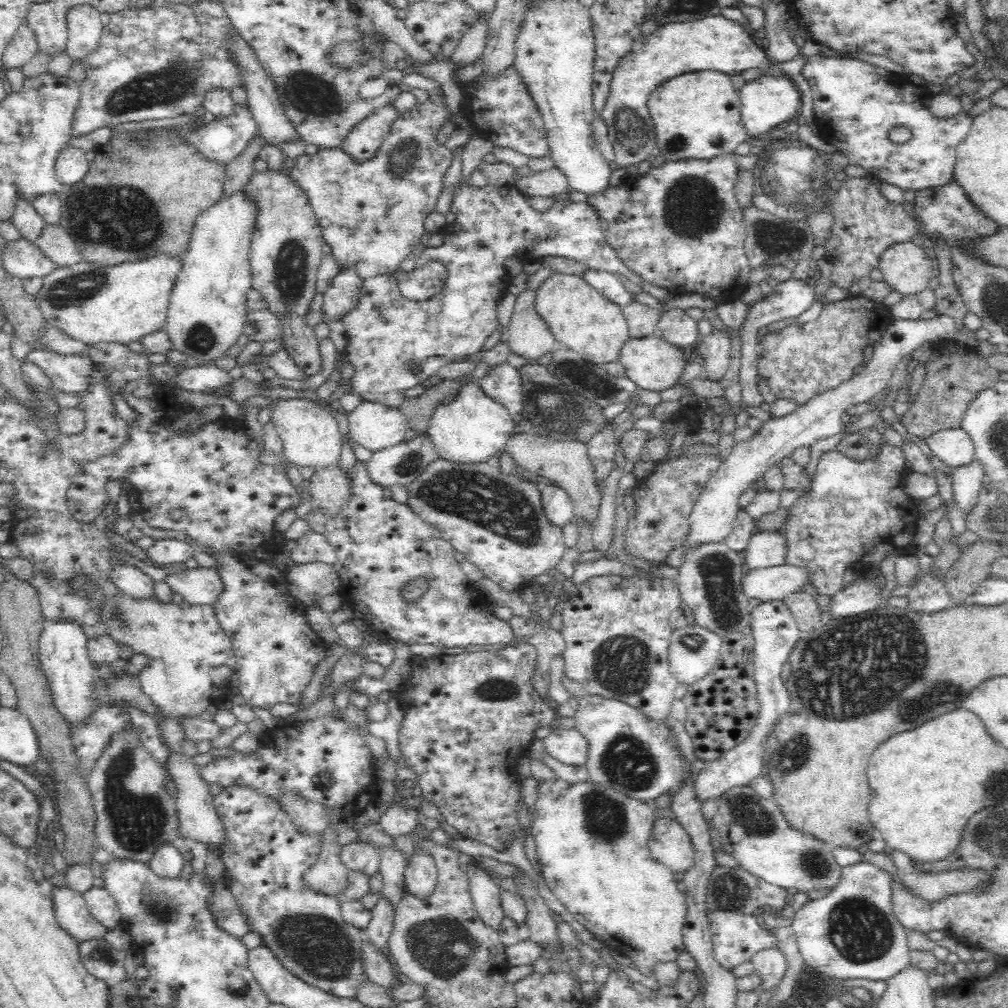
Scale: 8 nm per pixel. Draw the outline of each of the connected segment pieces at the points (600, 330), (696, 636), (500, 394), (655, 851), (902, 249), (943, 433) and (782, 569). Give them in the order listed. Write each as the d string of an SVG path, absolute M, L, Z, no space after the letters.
M553 272L537 290L535 309L548 323L559 346L568 347L596 365L609 367L618 361L620 349L631 339L620 306L592 289L581 275Z
M696 624L673 631L668 650L672 676L685 685L704 678L718 660L721 640L712 630Z
M504 361L495 365L477 380L486 396L499 402L511 415L522 410L522 379L519 370L514 365Z
M659 817L651 831L649 849L658 862L679 875L694 864L690 835L676 819Z
M906 241L888 247L879 260L879 269L894 291L905 296L930 288L937 274L936 259L918 241Z
M961 426L935 432L924 440L931 448L933 456L938 457L952 470L975 459L972 439Z
M782 564L782 566L746 570L741 585L744 596L748 600L750 598L758 598L763 603L768 601L782 601L787 594L800 591L805 583L808 583L806 569Z

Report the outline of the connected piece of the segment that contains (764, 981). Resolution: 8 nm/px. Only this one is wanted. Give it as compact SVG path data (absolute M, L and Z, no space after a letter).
M778 947L756 952L756 956L751 961L755 974L761 980L761 984L754 990L758 996L764 990L776 989L788 968L787 960Z

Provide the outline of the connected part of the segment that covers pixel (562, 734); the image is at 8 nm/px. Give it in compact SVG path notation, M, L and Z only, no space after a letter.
M556 723L543 744L545 752L563 764L585 766L588 760L589 744L587 738L576 728L561 728Z

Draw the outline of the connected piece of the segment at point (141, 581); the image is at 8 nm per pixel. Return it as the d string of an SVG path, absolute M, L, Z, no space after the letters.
M125 562L111 565L108 576L119 590L134 598L155 596L152 578L136 566L130 566Z

